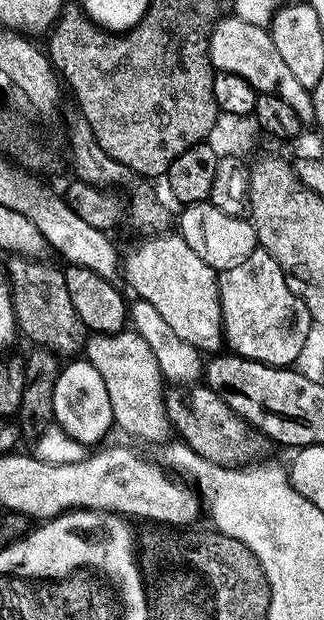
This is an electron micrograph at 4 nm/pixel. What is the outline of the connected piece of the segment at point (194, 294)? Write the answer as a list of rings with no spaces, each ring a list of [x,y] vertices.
[[[166,230],[139,240],[135,248],[124,252],[124,278],[126,274],[127,282],[134,287],[133,295],[150,303],[184,342],[192,342],[203,354],[217,353],[224,344],[219,273],[177,231]]]

